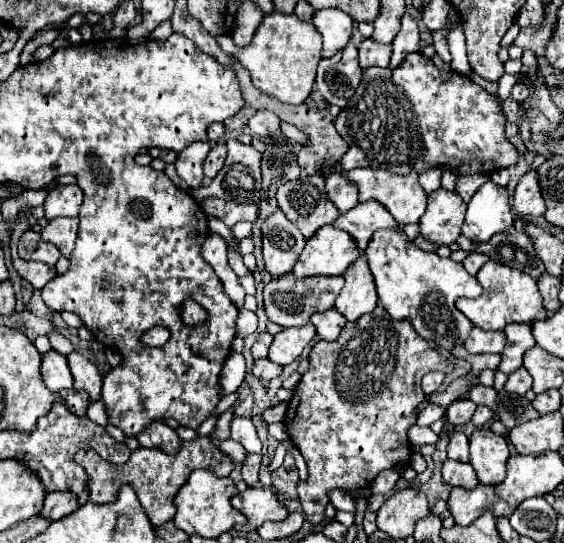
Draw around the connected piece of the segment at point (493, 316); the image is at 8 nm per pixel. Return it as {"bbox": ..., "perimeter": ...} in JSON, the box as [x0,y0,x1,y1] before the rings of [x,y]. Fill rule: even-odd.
{"bbox":[456,261,546,331],"perimeter":[[[488,261],[478,271],[476,279],[484,287],[484,293],[478,299],[458,299],[456,307],[462,311],[476,327],[484,331],[502,331],[508,323],[532,323],[536,319],[544,319],[546,311],[542,305],[542,295],[536,287],[536,281],[520,273],[518,269]]]}

